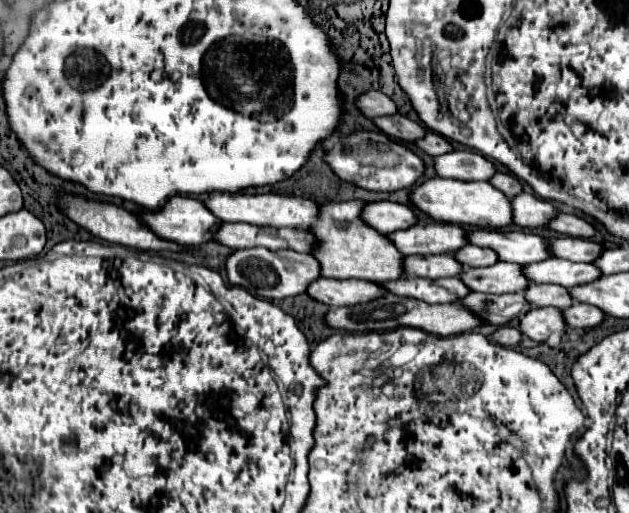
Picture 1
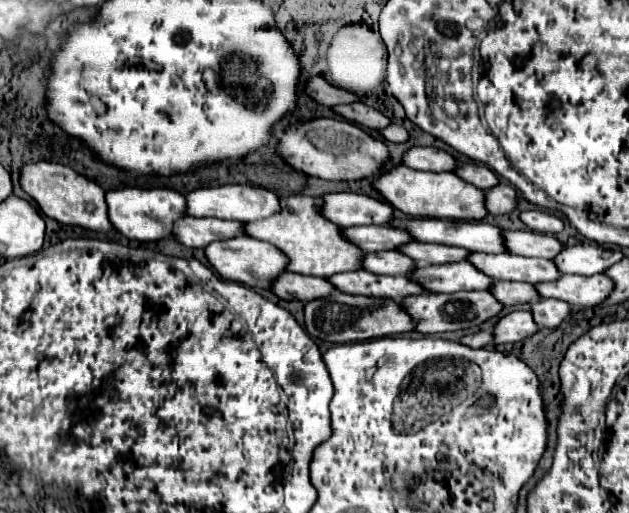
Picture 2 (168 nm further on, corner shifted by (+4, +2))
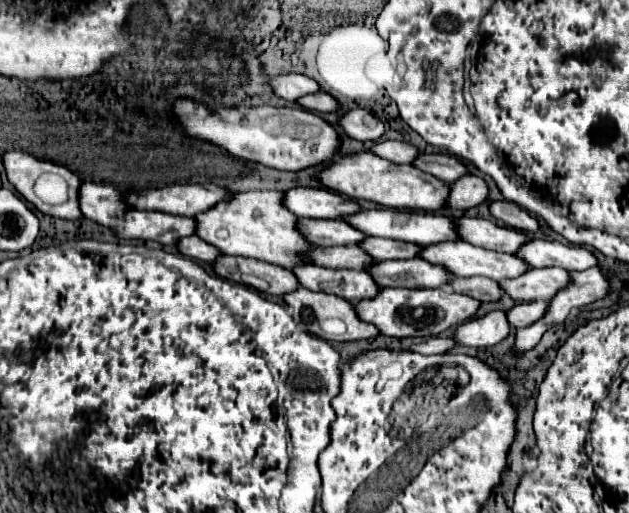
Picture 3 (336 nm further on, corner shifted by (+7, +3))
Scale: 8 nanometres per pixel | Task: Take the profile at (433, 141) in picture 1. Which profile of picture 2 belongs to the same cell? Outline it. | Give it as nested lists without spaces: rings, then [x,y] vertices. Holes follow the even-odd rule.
[[[397,124],[385,128],[381,134],[383,134],[383,138],[389,140],[389,142],[407,142],[407,140],[409,140],[409,132],[407,132],[403,126],[397,126]]]

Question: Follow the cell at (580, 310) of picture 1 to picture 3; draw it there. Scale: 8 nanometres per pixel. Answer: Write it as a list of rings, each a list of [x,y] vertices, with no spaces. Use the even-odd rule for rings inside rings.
[[[534,301],[534,303],[518,303],[514,305],[510,311],[506,311],[506,319],[512,327],[520,329],[520,327],[528,327],[534,321],[538,321],[544,311],[546,311],[548,303],[546,301]]]

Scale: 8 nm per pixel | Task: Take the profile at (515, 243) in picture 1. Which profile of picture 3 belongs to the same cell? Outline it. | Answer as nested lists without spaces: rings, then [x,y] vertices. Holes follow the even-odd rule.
[[[362,209],[362,211],[358,211],[358,215],[346,215],[346,219],[342,219],[342,221],[348,221],[352,227],[358,227],[358,231],[362,231],[364,235],[410,241],[410,243],[420,243],[420,245],[458,239],[458,235],[454,231],[454,223],[444,215],[398,211],[398,209]]]

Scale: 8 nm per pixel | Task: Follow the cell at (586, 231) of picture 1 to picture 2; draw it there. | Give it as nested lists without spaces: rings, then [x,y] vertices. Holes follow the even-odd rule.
[[[529,210],[529,212],[521,212],[519,218],[535,232],[543,232],[543,234],[557,234],[557,232],[563,232],[565,228],[565,222],[551,214],[551,212],[545,212],[545,210]]]

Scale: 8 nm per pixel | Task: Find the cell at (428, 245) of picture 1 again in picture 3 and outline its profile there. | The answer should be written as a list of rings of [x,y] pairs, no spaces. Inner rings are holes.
[[[298,219],[302,223],[302,235],[310,239],[314,245],[332,247],[332,245],[354,245],[362,241],[366,235],[362,235],[358,229],[350,227],[348,223],[342,223],[340,219]]]

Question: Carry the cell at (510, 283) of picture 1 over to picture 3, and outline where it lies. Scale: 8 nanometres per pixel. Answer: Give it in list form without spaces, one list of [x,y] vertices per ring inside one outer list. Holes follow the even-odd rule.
[[[392,259],[392,261],[374,261],[366,269],[378,287],[440,287],[450,281],[450,273],[440,267],[426,263],[424,259]]]

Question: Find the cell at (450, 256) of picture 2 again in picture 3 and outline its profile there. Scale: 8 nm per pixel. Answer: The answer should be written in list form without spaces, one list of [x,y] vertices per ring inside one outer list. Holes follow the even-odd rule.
[[[366,237],[362,243],[356,243],[356,245],[362,251],[366,251],[372,259],[376,259],[376,261],[384,261],[384,259],[412,259],[420,251],[420,245],[416,245],[416,243],[382,239],[382,237]],[[384,255],[406,255],[406,257],[384,257]]]

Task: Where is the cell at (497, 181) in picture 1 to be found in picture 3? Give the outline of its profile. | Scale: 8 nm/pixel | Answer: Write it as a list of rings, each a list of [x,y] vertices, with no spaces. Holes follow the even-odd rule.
[[[420,153],[418,159],[414,159],[414,167],[418,167],[424,173],[430,173],[436,179],[446,181],[446,183],[452,183],[452,179],[458,179],[458,177],[468,173],[466,167],[458,159],[454,159],[450,155],[426,155],[426,153]]]

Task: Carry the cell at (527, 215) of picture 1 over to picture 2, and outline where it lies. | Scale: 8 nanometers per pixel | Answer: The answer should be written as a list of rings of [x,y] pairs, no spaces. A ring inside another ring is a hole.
[[[499,184],[485,192],[489,214],[511,214],[517,210],[517,190],[509,184]]]

